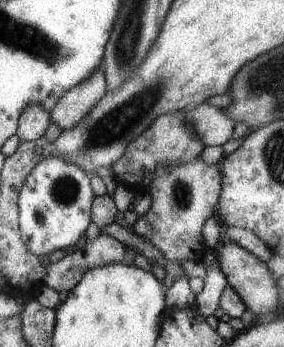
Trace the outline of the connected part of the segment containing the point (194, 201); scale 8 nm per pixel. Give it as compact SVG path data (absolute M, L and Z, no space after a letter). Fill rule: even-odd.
M200 157L182 166L158 168L146 189L153 201L151 209L139 217L129 228L130 231L157 247L167 261L176 261L180 265L186 259L202 261L207 248L204 244L204 224L216 213L221 198L222 178L220 163L206 165ZM172 239L186 239L186 241Z

